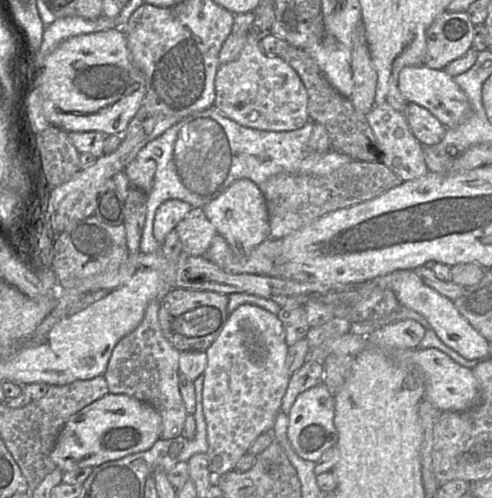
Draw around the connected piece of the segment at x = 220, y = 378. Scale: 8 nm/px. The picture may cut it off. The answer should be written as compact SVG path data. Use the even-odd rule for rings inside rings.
M243 304L228 315L227 321L207 349L204 369L203 411L207 426L209 470L217 479L232 471L257 437L273 429L281 400L288 386L285 369L288 346L282 324L275 314L252 304Z

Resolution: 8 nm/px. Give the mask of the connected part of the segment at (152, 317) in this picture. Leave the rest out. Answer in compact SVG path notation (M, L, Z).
M161 299L152 300L139 326L123 337L113 349L104 373L108 394L125 394L152 405L161 415L160 439L182 435L187 412L179 390L179 356L162 333L158 312Z

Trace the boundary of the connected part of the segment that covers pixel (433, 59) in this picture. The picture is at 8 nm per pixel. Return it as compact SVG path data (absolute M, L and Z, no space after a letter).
M446 10L426 31L427 51L423 66L444 69L472 47L475 25L466 12Z

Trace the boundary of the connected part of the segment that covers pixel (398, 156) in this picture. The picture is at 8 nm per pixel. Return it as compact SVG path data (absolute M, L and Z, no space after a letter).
M386 102L380 105L374 104L373 109L365 115L365 118L374 137L374 148L380 153L378 162L391 169L403 181L422 177L429 172L419 141L412 134L403 113L396 111Z

